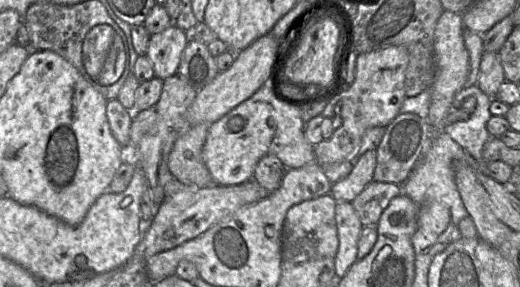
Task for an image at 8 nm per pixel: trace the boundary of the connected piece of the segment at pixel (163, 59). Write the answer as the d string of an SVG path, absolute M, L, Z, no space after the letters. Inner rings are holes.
M175 25L150 36L145 55L152 63L156 78L164 80L177 74L182 53L189 40L190 34Z

